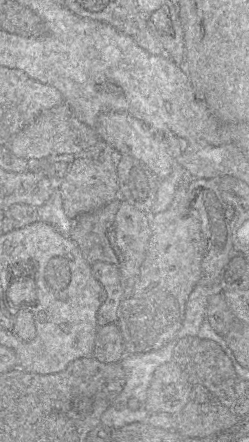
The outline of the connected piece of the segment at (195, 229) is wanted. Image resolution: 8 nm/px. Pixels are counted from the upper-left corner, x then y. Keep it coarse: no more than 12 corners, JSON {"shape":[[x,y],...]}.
{"shape":[[189,178],[150,215],[116,324],[125,353],[174,339],[202,277]]}

